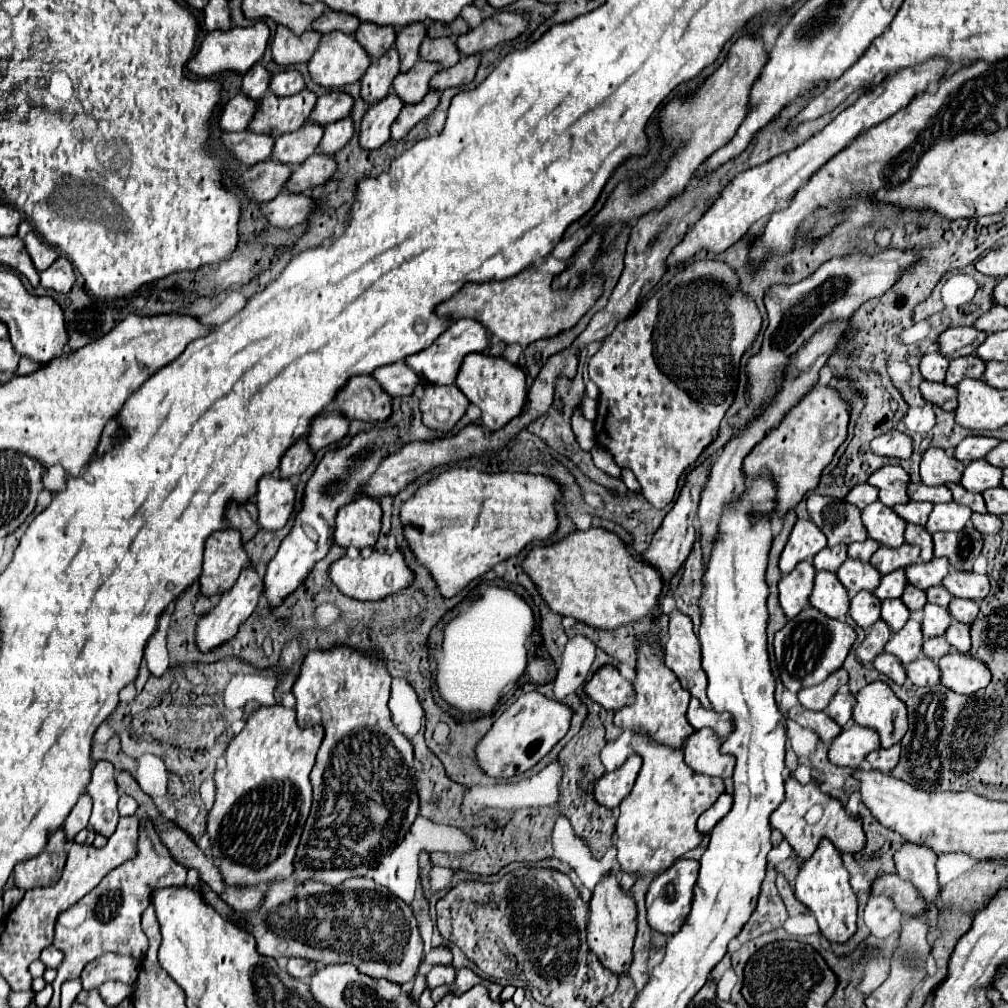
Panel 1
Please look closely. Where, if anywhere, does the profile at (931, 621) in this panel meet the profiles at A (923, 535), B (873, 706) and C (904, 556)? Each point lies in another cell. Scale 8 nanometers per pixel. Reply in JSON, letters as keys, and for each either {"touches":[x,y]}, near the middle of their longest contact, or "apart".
{"A":"apart","B":"apart","C":"apart"}

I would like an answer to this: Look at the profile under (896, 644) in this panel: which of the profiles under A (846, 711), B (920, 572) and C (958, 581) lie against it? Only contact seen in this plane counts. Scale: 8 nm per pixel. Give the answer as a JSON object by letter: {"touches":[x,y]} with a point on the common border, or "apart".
{"A":"apart","B":"apart","C":"apart"}

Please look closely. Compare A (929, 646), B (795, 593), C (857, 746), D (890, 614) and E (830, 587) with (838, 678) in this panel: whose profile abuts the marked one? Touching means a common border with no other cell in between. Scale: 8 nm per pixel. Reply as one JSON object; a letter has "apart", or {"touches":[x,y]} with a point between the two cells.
{"A":"apart","B":"apart","C":"apart","D":"apart","E":"apart"}

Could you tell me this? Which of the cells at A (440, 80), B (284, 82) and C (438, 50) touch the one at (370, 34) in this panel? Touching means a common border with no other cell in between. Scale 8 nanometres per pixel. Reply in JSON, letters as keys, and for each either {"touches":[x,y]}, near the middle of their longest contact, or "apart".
{"A":"apart","B":"apart","C":"apart"}

